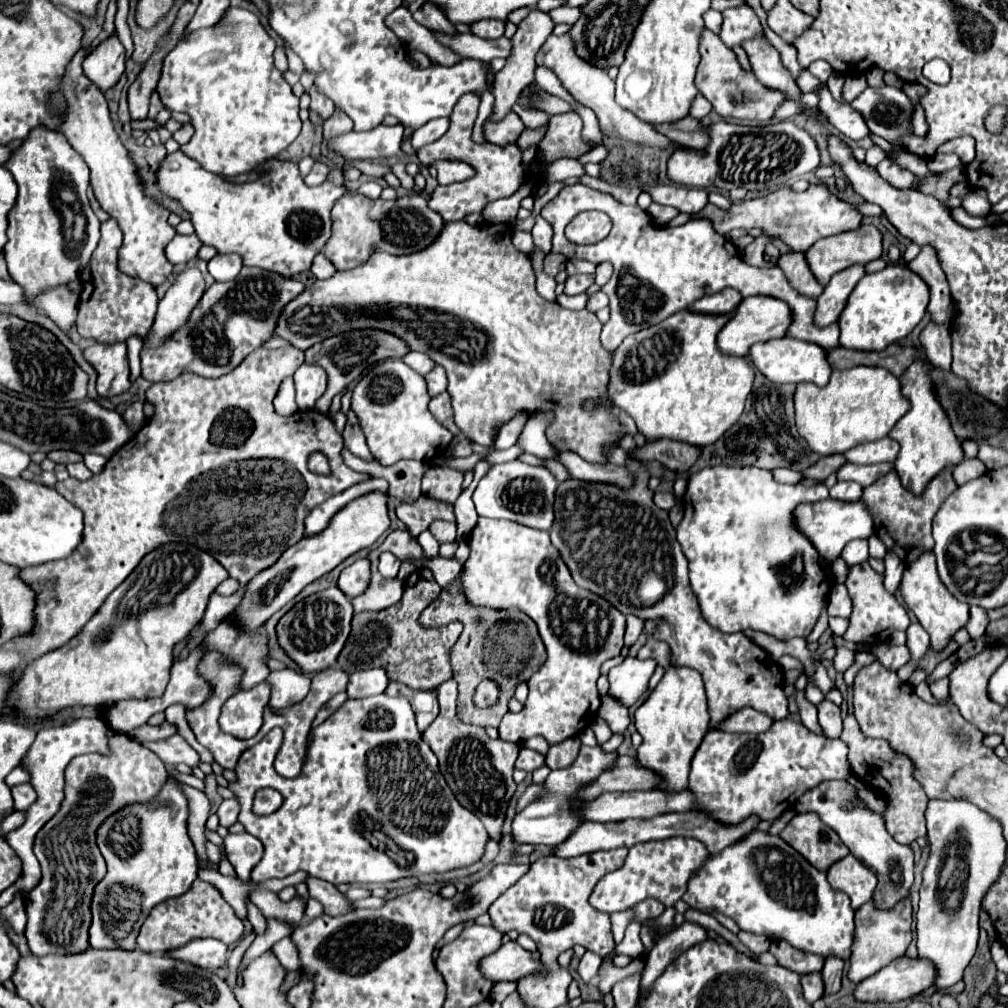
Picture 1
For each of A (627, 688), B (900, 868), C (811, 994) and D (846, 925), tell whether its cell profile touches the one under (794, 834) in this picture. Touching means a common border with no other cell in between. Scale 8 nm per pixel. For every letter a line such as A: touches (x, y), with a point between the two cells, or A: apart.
A: apart
B: touches (828, 826)
C: apart
D: touches (800, 854)

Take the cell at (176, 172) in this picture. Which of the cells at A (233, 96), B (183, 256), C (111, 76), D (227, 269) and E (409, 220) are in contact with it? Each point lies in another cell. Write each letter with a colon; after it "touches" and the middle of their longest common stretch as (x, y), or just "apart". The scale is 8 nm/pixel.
A: touches (200, 164)
B: touches (199, 238)
C: apart
D: touches (234, 253)
E: touches (331, 219)

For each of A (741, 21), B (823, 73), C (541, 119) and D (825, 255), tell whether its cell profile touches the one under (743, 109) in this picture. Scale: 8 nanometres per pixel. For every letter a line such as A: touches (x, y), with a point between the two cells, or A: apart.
A: touches (722, 42)
B: apart
C: apart
D: apart

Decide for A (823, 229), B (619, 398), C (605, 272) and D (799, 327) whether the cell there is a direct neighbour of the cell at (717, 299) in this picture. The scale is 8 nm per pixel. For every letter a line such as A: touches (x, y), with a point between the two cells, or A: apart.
A: apart
B: touches (706, 313)
C: apart
D: touches (715, 293)

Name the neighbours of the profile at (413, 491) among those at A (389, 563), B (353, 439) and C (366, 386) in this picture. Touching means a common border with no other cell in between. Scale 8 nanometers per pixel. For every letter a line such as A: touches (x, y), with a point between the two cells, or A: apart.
A: apart
B: touches (358, 455)
C: touches (401, 459)

